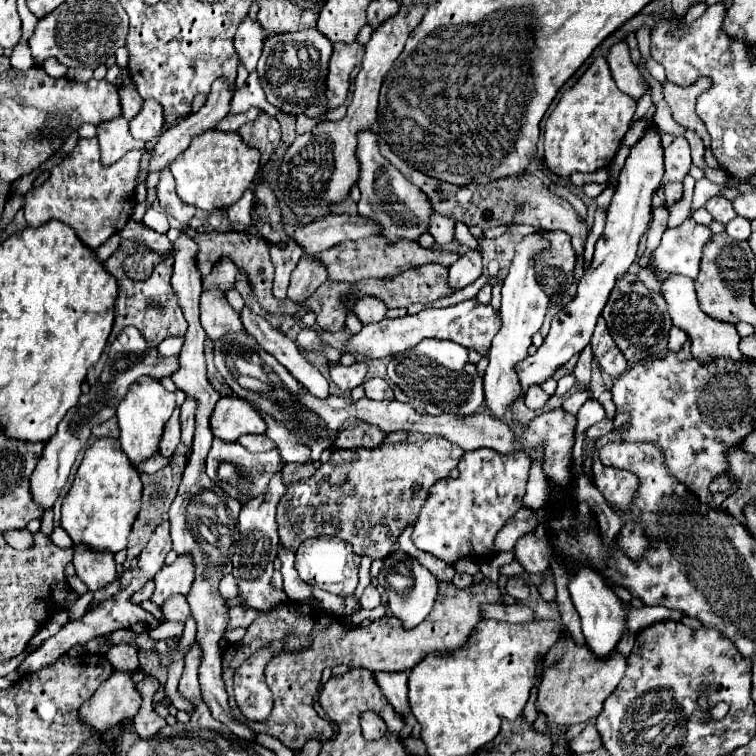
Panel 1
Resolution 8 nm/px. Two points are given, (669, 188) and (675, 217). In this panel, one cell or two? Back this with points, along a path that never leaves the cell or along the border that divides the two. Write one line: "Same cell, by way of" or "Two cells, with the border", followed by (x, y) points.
Two cells, with the border (668, 206), (675, 205), (680, 199), (682, 199), (683, 182)

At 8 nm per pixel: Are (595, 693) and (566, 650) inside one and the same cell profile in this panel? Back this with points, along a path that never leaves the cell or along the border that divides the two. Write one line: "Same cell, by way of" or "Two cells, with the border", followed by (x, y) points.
Same cell, by way of (583, 692)

